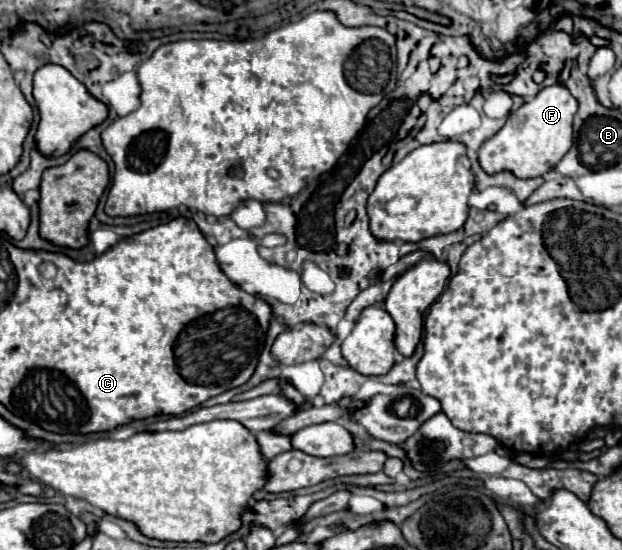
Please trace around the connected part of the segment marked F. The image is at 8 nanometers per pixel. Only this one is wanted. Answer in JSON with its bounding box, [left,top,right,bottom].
[478,85,578,179]

